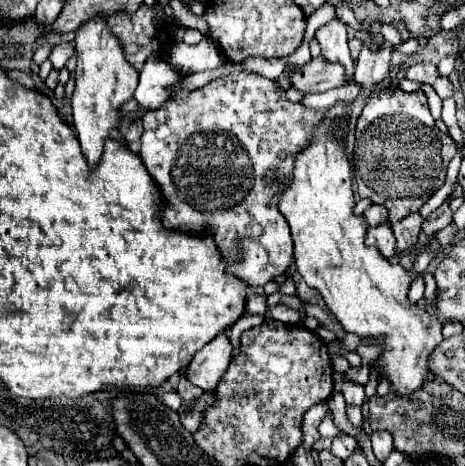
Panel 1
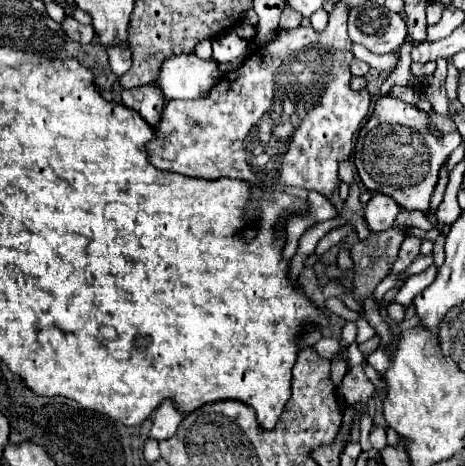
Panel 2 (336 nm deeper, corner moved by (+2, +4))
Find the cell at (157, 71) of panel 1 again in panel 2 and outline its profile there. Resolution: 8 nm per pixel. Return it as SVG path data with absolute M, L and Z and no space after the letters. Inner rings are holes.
M181 54L167 58L161 64L155 84L167 100L201 98L209 94L209 88L213 88L219 78L221 72L215 60L201 60L195 54Z

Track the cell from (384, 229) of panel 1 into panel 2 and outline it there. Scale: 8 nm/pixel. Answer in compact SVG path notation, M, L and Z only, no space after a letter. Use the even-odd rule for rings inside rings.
M373 194L373 198L365 206L365 222L371 232L383 232L395 224L399 212L401 210L397 208L397 204L393 204L393 200L389 200L389 196Z

